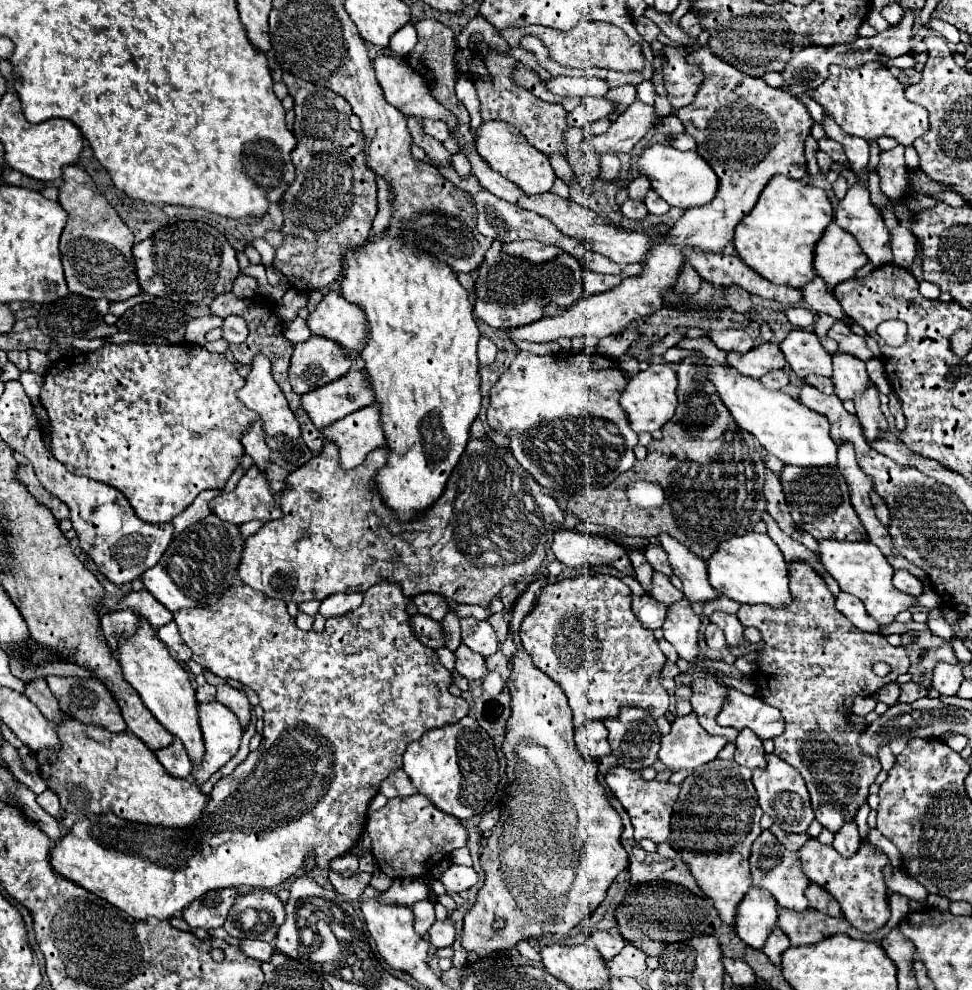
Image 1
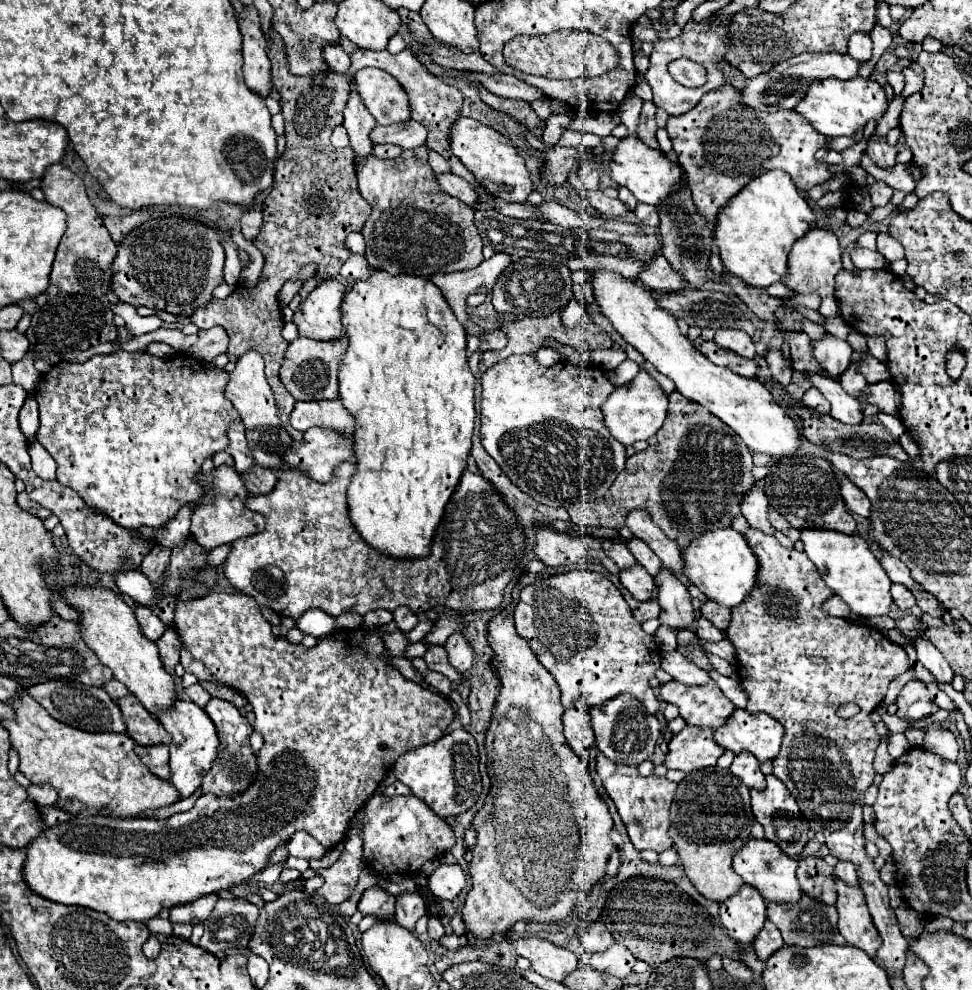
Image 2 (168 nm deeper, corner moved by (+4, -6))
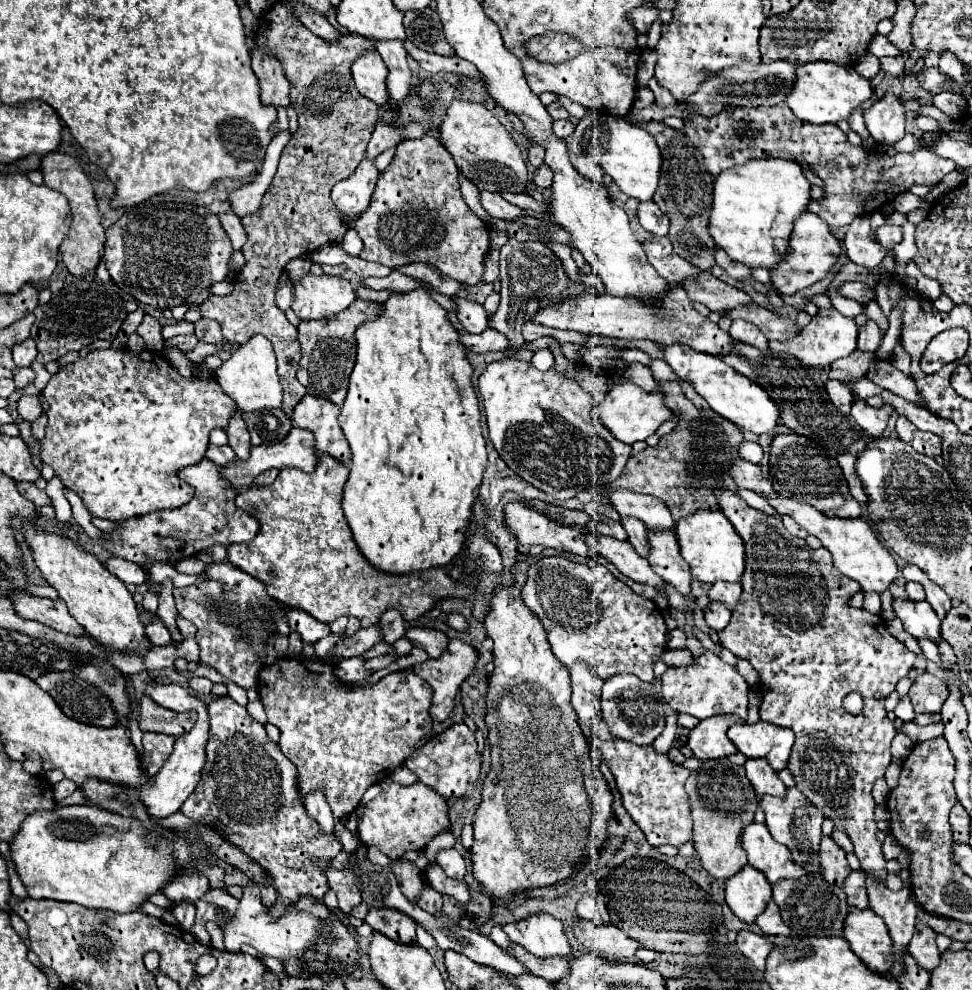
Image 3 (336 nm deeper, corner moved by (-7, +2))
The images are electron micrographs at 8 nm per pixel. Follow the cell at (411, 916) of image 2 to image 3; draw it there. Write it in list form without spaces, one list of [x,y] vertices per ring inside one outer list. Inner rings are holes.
[[[395,859],[391,861],[391,871],[395,873],[399,885],[401,885],[401,891],[403,895],[409,899],[409,901],[417,901],[421,889],[423,889],[423,875],[421,875],[421,869],[417,869],[413,863],[405,861],[405,859]]]

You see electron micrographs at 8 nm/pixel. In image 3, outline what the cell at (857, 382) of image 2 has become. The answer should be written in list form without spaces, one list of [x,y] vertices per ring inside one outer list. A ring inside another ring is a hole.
[[[867,321],[861,329],[859,329],[859,347],[861,351],[871,351],[875,353],[879,343],[883,339],[883,333],[879,331],[879,327],[873,321]]]

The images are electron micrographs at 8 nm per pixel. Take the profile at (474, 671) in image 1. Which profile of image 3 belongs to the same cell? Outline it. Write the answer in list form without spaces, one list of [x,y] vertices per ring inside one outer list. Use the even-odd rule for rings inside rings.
[[[409,627],[405,631],[405,637],[419,649],[423,649],[429,657],[439,657],[445,649],[449,639],[435,629],[421,629],[421,627]]]

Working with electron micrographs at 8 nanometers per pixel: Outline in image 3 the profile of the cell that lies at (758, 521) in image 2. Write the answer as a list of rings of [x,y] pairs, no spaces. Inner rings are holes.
[[[739,459],[739,461],[731,463],[729,475],[735,479],[735,483],[739,487],[745,487],[745,489],[751,489],[751,491],[763,493],[763,495],[775,495],[775,491],[771,487],[771,481],[763,477],[761,467],[755,465],[755,463]]]

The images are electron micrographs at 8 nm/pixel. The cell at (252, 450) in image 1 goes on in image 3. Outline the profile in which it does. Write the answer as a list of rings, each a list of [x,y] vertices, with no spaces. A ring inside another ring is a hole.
[[[233,413],[233,417],[229,419],[227,425],[227,439],[231,449],[235,451],[235,455],[239,459],[247,459],[249,457],[249,449],[251,449],[251,439],[249,439],[249,431],[241,419],[239,413]]]

